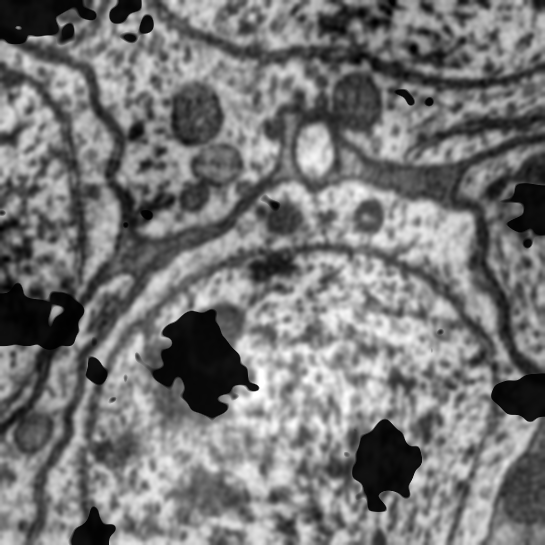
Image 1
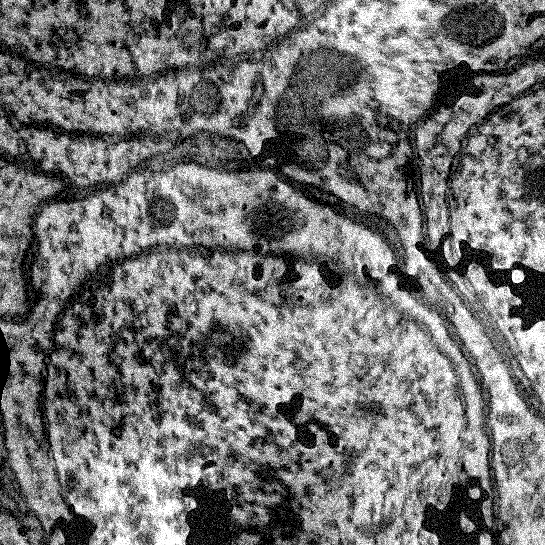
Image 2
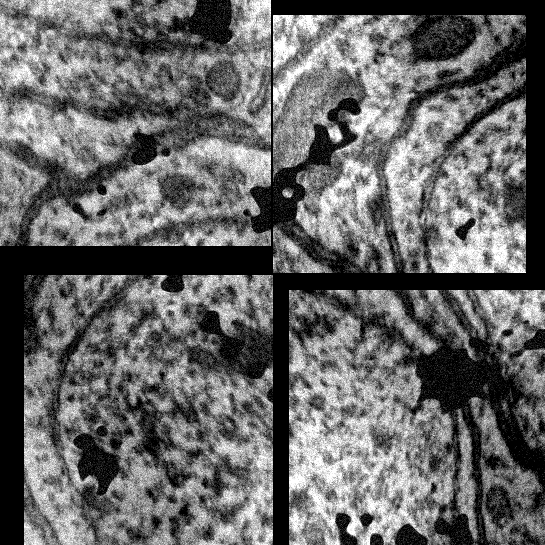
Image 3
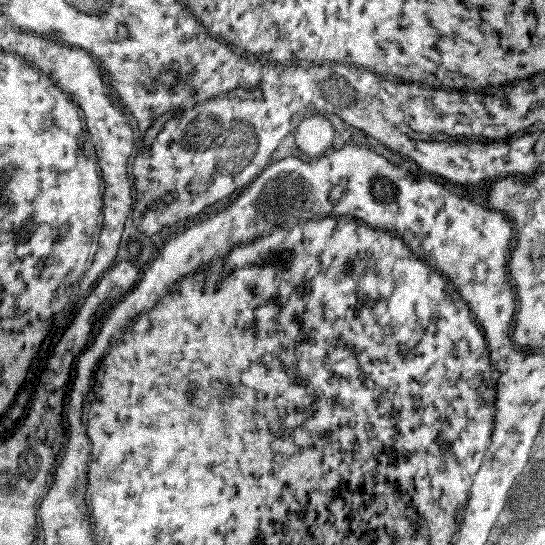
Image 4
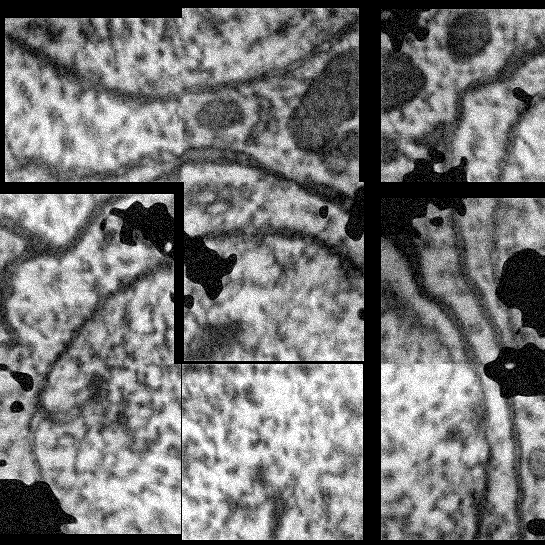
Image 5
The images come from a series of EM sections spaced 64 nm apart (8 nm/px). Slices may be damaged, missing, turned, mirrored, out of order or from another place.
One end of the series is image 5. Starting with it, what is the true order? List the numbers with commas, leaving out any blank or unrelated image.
5, 3, 2, 4, 1

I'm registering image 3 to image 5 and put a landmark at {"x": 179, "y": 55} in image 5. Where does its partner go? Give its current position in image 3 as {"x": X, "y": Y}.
{"x": 185, "y": 1}

